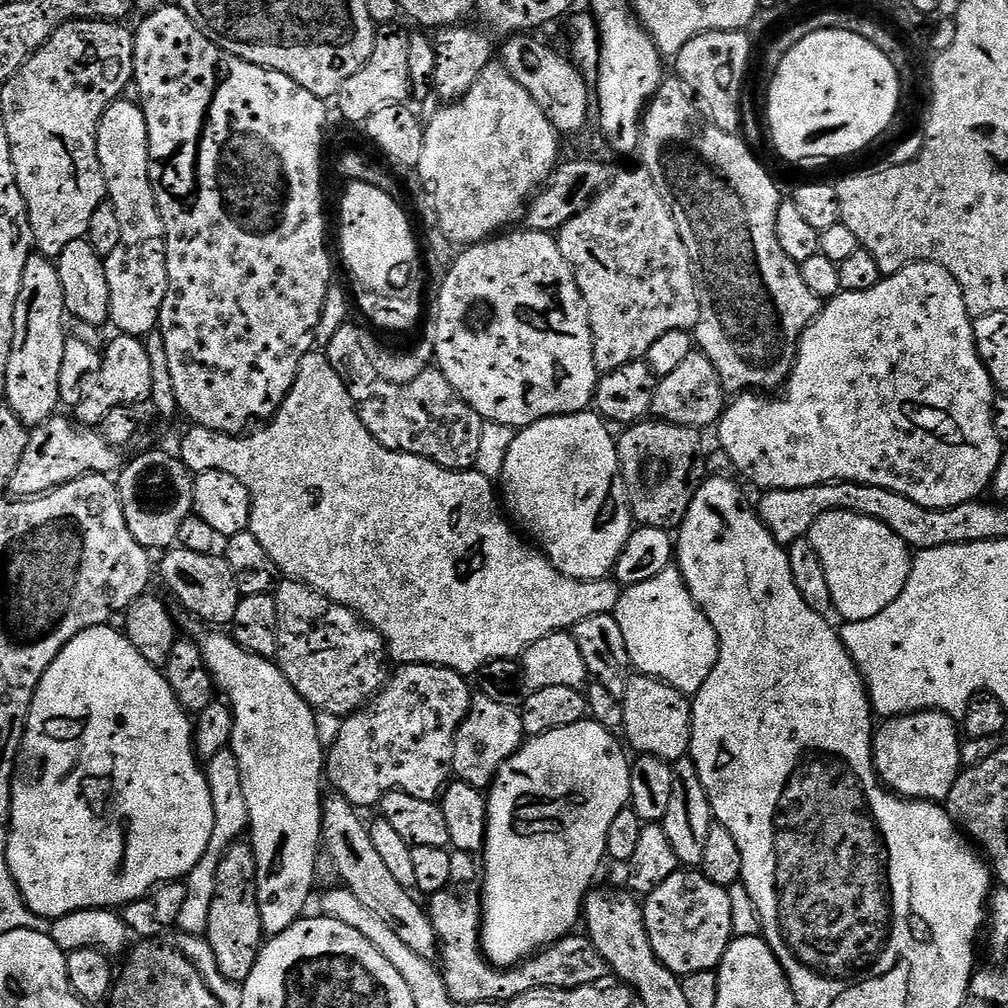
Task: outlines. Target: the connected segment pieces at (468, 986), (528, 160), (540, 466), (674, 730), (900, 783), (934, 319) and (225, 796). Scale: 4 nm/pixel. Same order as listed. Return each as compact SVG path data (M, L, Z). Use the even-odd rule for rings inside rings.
M452 891L431 893L429 900L432 901L427 901L426 911L436 931L438 960L442 965L446 990L456 1005L475 1006L478 1002L495 1005L499 1000L507 1002L535 988L587 988L607 981L604 979L610 976L602 954L598 954L584 934L565 936L515 968L496 967L486 959L484 949L480 947L481 901L477 897L475 900L472 896L459 896Z
M500 62L488 64L463 98L440 107L444 108L438 109L432 121L429 119L424 125L422 162L418 162L414 172L420 175L424 192L432 199L435 223L446 238L456 246L483 244L512 226L507 224L525 219L526 205L548 183L561 163L561 137L534 98L510 78Z
M592 410L575 412L569 416L551 416L534 422L528 428L519 429L514 442L510 442L510 454L506 454L506 466L502 466L498 481L498 492L507 515L529 532L527 535L535 541L539 551L563 576L575 580L605 579L615 569L616 559L622 554L628 535L634 530L627 519L607 520L604 517L612 516L622 508L622 500L618 495L618 440L608 431L609 425Z
M632 674L628 677L622 703L622 736L633 753L669 762L683 760L689 755L692 747L692 701L685 693L654 679L653 676Z
M912 712L909 716L894 716L883 721L884 724L875 729L872 737L872 761L876 767L876 775L880 783L889 792L903 796L906 800L947 801L954 782L959 778L962 765L960 747L962 732L957 721L944 712Z
M911 264L902 270L898 270L892 276L881 278L878 286L874 286L874 290L862 290L858 294L853 292L841 292L839 296L827 301L821 307L819 314L808 325L808 329L802 334L800 339L800 348L796 352L796 364L792 367L792 373L788 375L788 383L784 385L782 394L777 400L771 400L771 395L757 394L755 391L748 390L743 394L737 395L736 400L725 407L718 423L715 425L714 433L720 439L718 444L719 451L728 455L729 465L733 469L737 468L746 479L752 484L757 484L760 490L764 492L773 492L774 490L798 490L806 486L818 486L819 484L830 484L841 480L848 480L852 484L865 484L866 486L878 486L882 490L894 490L894 494L902 494L902 498L910 498L910 502L918 502L918 506L926 506L927 508L953 508L954 506L962 506L969 504L972 500L979 500L989 491L990 485L995 478L995 472L998 470L1000 456L1003 454L1005 445L998 438L998 434L994 434L994 418L992 417L992 404L997 398L996 385L992 383L990 374L986 370L986 366L982 362L982 358L976 349L976 339L974 338L974 330L972 329L974 320L969 316L966 310L966 302L962 298L962 290L958 286L958 282L954 282L954 278L942 266L937 264Z
M230 750L214 754L206 762L206 775L210 786L210 798L214 802L214 834L208 847L208 853L194 866L194 870L186 878L186 902L182 906L182 914L178 914L178 928L186 936L204 936L208 931L208 915L210 902L216 885L216 875L222 853L245 835L248 827L248 811L246 798L242 794L242 778L238 770L238 762Z

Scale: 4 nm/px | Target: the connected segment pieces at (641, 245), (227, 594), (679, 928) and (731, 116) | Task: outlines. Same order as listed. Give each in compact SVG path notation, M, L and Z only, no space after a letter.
M637 166L629 172L617 171L611 184L588 203L586 210L562 225L558 243L588 307L597 373L613 372L636 360L644 360L650 346L654 346L662 334L695 329L700 317L697 271L682 242L682 234L678 234L678 222L674 222L674 214L670 214L670 206L666 206L666 198L662 198L658 186L654 186L654 178L647 168Z
M173 546L161 556L164 557L158 560L158 580L172 591L173 598L190 615L205 620L208 626L231 625L241 594L238 582L234 582L234 570L230 570L230 562L226 562L223 555L194 554L194 550Z
M677 870L652 892L647 893L643 901L646 934L656 959L681 978L699 972L716 972L719 969L726 950L734 939L730 922L730 894L728 889L710 882L699 870Z
M744 30L707 32L706 34L698 34L694 38L690 38L690 42L686 42L686 46L682 46L682 50L674 58L677 72L675 72L675 75L680 83L697 101L700 99L708 107L708 112L712 115L711 123L723 132L739 133L741 131L740 99L744 96L744 79L748 76L748 63L752 60L752 45L754 45L753 41L747 31Z

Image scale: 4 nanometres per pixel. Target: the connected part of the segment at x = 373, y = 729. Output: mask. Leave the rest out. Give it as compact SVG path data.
M401 664L395 669L396 677L389 679L384 687L376 693L374 703L371 706L365 706L358 712L353 712L351 716L343 717L343 724L338 733L337 741L327 749L326 752L326 780L333 784L335 791L346 797L358 810L365 810L371 806L379 805L381 798L387 792L405 792L414 794L414 798L423 800L436 800L443 793L450 777L453 775L452 759L454 758L454 738L456 732L460 729L460 723L464 721L464 716L470 710L472 705L473 689L468 689L468 684L461 673L450 670L449 668L439 668L436 664Z

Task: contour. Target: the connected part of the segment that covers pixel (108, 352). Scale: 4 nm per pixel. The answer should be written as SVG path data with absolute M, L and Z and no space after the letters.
M123 334L113 337L102 349L98 382L90 386L90 394L86 394L86 398L74 409L74 419L81 426L103 425L110 410L136 406L139 400L147 401L151 394L150 361L143 339Z

